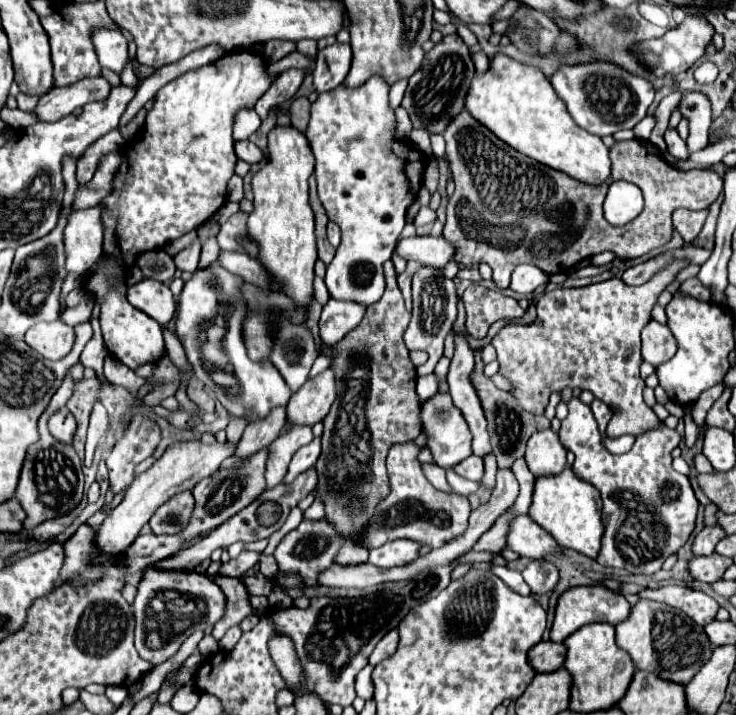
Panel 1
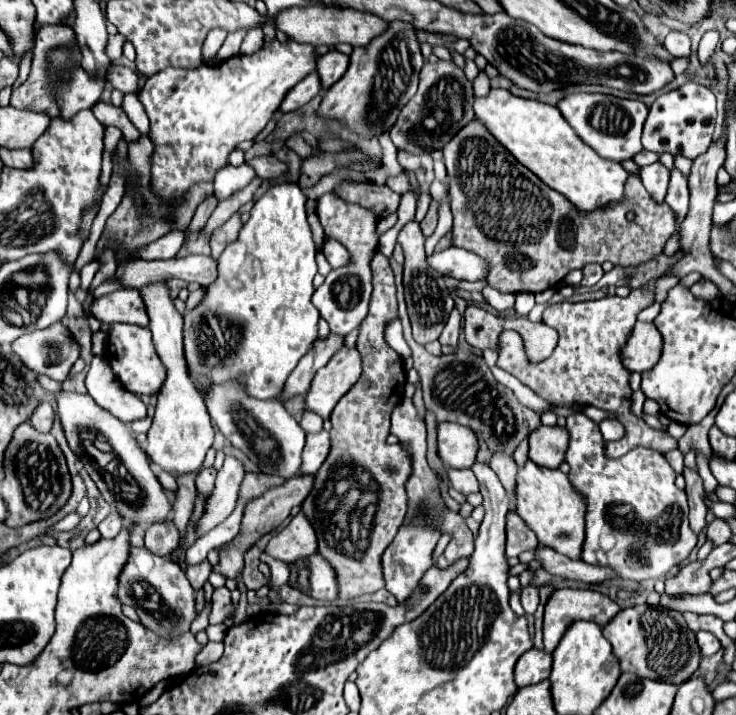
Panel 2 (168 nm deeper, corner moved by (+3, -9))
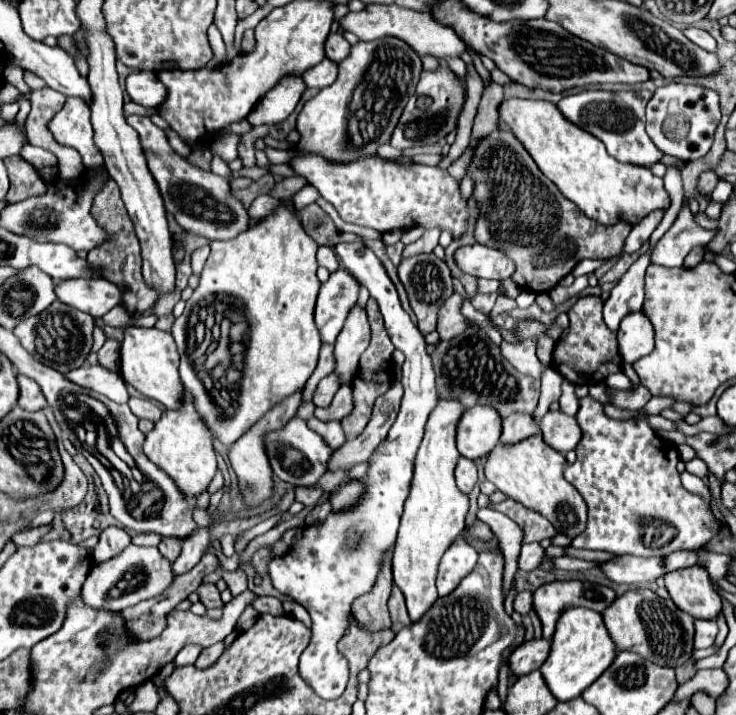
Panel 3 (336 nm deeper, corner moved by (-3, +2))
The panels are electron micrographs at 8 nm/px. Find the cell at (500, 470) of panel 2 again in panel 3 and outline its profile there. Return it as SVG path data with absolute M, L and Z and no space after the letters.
M511 413L503 419L501 443L517 443L539 433L539 423L529 413Z

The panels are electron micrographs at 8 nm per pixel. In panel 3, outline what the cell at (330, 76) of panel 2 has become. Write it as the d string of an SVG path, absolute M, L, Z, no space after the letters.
M329 33L327 41L325 41L325 55L335 61L341 63L351 51L351 45L347 43L347 39L341 33Z

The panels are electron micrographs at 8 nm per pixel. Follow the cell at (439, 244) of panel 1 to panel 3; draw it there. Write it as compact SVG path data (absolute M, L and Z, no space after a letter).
M479 243L471 247L461 247L455 253L455 259L459 269L473 277L505 281L511 277L511 273L515 273L515 261L511 261L511 257L507 257L503 251Z

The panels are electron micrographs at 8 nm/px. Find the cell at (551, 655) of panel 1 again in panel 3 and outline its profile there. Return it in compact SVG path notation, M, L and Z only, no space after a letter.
M533 639L533 641L525 641L523 645L519 645L515 649L515 653L511 653L509 657L509 667L511 671L521 677L533 669L539 669L543 665L543 661L547 659L547 653L551 649L551 643L545 639Z

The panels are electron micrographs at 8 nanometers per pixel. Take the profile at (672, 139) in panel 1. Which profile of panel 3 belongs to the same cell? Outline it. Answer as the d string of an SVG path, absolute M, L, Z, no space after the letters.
M689 207L681 209L673 227L657 241L651 251L651 263L663 267L683 267L683 259L697 245L707 245L713 239L715 231L701 229L693 221L693 213Z

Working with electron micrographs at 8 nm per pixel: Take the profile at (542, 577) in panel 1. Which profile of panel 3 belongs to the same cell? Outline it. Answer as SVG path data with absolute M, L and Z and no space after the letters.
M521 591L513 601L513 609L521 615L527 615L531 611L531 591Z

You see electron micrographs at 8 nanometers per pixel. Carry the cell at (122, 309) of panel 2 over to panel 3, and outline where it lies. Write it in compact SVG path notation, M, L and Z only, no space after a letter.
M67 279L55 283L55 295L61 303L103 317L115 305L121 305L121 289L105 279Z

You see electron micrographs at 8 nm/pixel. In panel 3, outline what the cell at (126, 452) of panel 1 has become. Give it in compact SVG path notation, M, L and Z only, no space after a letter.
M107 527L99 535L99 543L93 547L91 557L99 565L103 561L109 561L111 557L117 557L127 545L131 543L131 537L125 529L119 527Z

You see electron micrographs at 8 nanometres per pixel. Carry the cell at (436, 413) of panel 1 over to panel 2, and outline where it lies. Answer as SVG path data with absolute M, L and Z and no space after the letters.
M441 422L437 434L441 462L447 468L471 468L477 454L477 438L473 430L455 422Z

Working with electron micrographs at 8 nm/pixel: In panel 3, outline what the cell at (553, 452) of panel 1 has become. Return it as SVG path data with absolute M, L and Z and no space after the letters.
M549 411L539 425L541 425L545 443L561 453L575 449L577 441L583 437L583 431L579 429L577 419L571 415L565 415L563 411Z

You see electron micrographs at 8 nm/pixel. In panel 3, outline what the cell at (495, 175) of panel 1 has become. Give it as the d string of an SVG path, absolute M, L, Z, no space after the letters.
M493 131L487 139L479 141L479 145L475 147L473 161L467 169L475 179L475 197L481 209L475 229L475 239L481 245L507 253L517 263L517 271L513 273L511 279L521 289L533 293L545 293L553 289L557 281L561 281L565 275L569 275L581 259L607 259L621 255L631 225L621 221L613 227L605 227L595 221L589 221L589 217L585 217L569 199L565 199L563 193L539 171L531 155L525 151L525 147L517 141L513 133Z

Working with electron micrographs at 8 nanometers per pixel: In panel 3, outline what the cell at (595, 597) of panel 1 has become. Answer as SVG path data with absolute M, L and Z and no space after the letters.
M553 581L533 591L533 609L543 627L543 639L551 639L555 623L569 607L585 605L593 611L603 611L615 599L615 591L589 581Z

